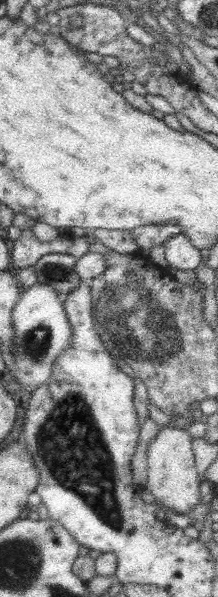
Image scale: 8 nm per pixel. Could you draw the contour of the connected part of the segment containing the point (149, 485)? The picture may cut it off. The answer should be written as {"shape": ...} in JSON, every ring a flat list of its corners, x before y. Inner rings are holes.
{"shape":[[173,424,159,426,159,432,147,448,148,469,145,491,150,492,155,502,170,508,174,514,189,514,200,503,200,474,196,468,192,437,184,429]]}

